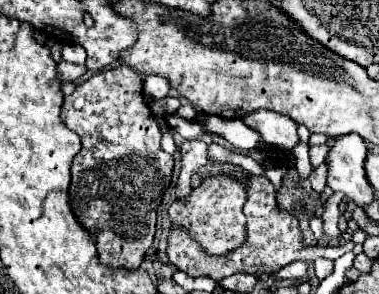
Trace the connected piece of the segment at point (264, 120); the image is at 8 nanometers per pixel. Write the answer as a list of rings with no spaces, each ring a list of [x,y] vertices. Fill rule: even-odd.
[[[259,110],[259,112],[251,112],[249,116],[245,116],[243,122],[249,128],[257,130],[267,144],[279,150],[291,150],[299,142],[297,124],[285,114],[271,112],[271,110]]]

